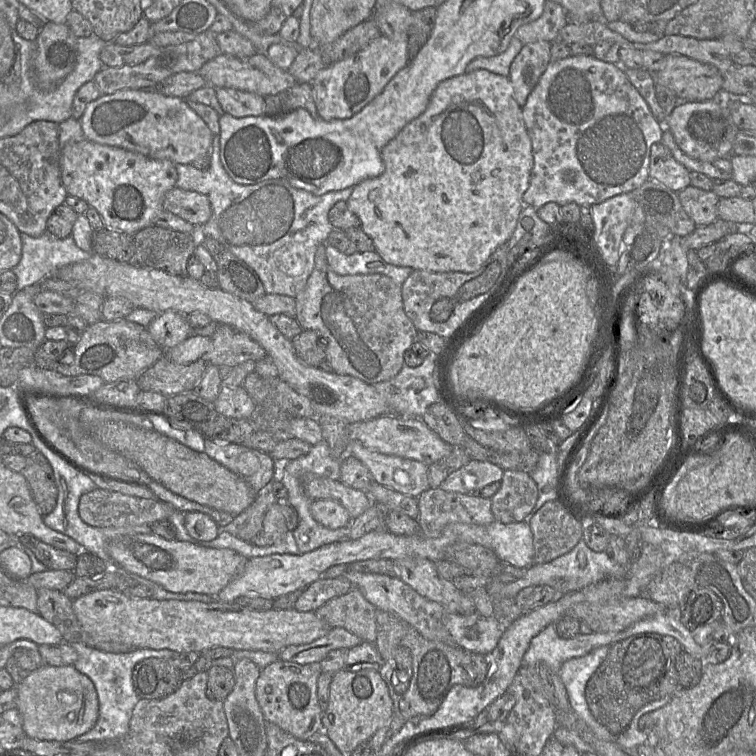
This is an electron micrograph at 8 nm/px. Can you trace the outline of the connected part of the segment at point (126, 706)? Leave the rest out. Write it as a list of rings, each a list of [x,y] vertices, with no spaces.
[[[82,643],[69,644],[78,654],[78,659],[73,666],[92,681],[99,702],[99,716],[96,724],[91,730],[72,740],[107,743],[115,743],[121,740],[129,730],[133,708],[140,699],[133,688],[132,671],[134,666],[146,658],[175,658],[175,651],[137,648],[127,653],[108,653]]]

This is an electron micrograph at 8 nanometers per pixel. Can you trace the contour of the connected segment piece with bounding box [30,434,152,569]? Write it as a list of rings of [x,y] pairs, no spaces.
[[[30,434],[32,438],[32,444],[37,449],[37,452],[49,461],[52,466],[55,482],[58,488],[58,501],[55,509],[48,515],[44,516],[44,523],[49,528],[63,533],[76,542],[78,542],[86,551],[94,553],[102,560],[104,560],[109,568],[116,568],[118,566],[108,554],[109,544],[121,537],[134,536],[138,534],[152,534],[151,524],[142,525],[130,525],[122,527],[93,527],[86,524],[79,516],[78,506],[80,497],[90,491],[97,489],[97,485],[91,480],[90,477],[75,470],[73,467],[66,464],[58,456],[53,454],[46,446],[42,443],[40,438],[36,438],[33,434]]]

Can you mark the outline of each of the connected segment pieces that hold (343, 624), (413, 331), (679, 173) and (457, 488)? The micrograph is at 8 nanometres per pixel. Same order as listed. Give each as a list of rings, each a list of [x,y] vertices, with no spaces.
[[[353,588],[345,595],[330,599],[314,613],[330,628],[343,628],[362,641],[375,644],[375,612],[376,608],[357,588]]]
[[[326,244],[318,246],[315,264],[304,289],[295,297],[295,318],[303,330],[314,330],[325,339],[326,359],[333,372],[350,375],[374,385],[395,377],[402,369],[404,353],[417,340],[418,330],[407,317],[401,287],[382,274],[338,275],[327,262]]]
[[[661,142],[651,146],[648,166],[650,180],[678,193],[690,185],[689,172]]]
[[[470,460],[452,472],[439,486],[448,492],[470,494],[483,487],[500,482],[504,470],[487,461]]]

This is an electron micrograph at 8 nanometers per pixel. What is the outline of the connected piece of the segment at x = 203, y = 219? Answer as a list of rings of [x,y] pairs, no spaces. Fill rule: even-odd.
[[[173,187],[166,192],[163,209],[194,226],[205,224],[211,217],[211,204],[206,195]]]

